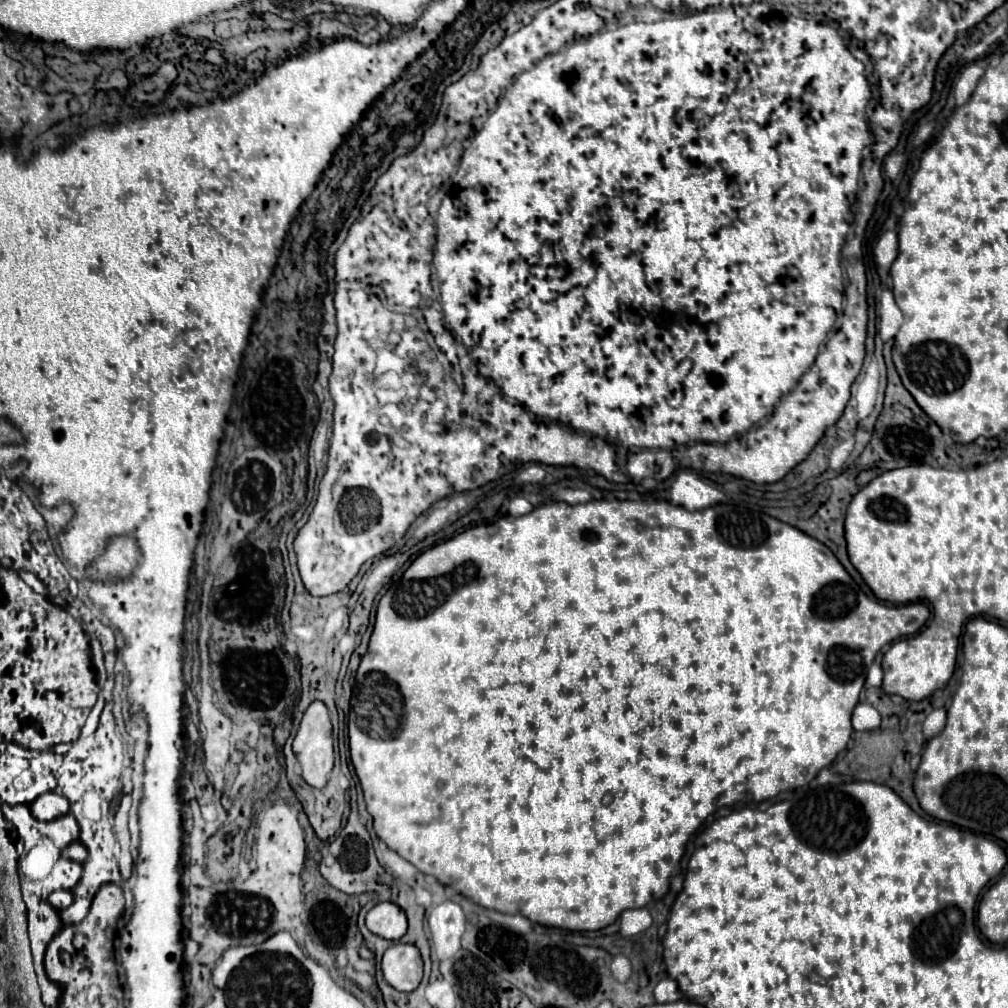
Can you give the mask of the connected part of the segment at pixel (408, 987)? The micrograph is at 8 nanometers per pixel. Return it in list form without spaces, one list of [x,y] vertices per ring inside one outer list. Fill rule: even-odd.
[[[395,943],[391,945],[381,961],[381,971],[385,981],[397,991],[415,991],[423,977],[421,953],[415,945]]]

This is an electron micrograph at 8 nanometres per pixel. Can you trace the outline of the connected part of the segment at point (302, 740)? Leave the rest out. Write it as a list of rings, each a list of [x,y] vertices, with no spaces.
[[[313,701],[293,739],[293,753],[303,769],[301,777],[315,789],[327,785],[327,775],[333,769],[333,737],[331,721],[325,703]]]

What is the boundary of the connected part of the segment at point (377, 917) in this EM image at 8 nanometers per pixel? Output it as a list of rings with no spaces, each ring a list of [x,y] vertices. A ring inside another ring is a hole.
[[[379,903],[367,913],[367,929],[383,939],[399,941],[407,933],[407,917],[395,903]]]

